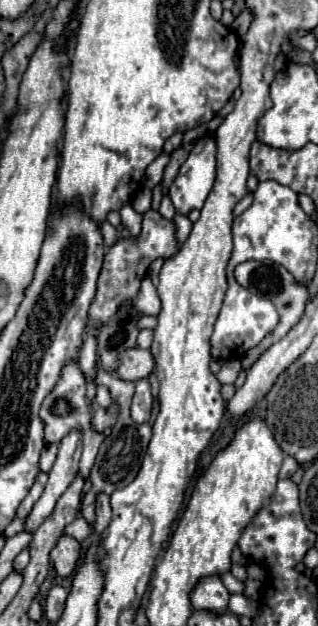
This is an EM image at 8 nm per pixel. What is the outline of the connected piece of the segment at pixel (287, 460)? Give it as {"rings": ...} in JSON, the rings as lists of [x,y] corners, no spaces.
{"rings":[[[286,455],[286,457],[284,457],[284,463],[282,463],[282,469],[280,469],[280,479],[290,479],[290,477],[296,473],[298,467],[300,467],[300,465],[296,463],[296,459],[290,457],[290,455]]]}

